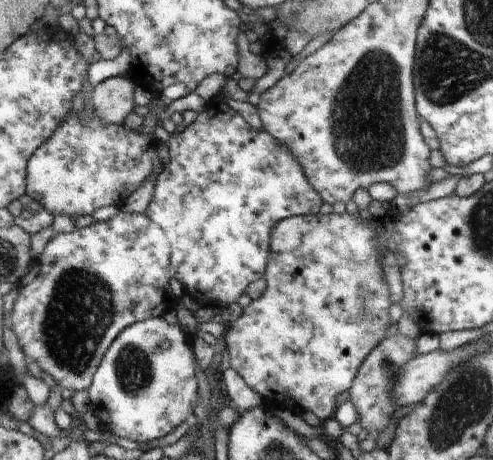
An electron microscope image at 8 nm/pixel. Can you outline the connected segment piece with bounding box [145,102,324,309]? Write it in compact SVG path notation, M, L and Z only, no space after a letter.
M216 102L209 103L205 110L199 112L196 120L183 132L170 134L167 146L169 150L168 164L155 178L153 195L147 206L145 215L150 220L155 221L169 240L169 271L171 278L180 280L186 294L192 296L200 306L214 306L223 309L232 304L232 302L237 302L238 298L245 293L247 286L251 282L263 278L269 253L269 234L274 225L294 215L318 214L324 202L308 182L299 160L296 160L296 157L288 148L280 144L266 130L250 127L238 111L234 111L230 107L218 105Z

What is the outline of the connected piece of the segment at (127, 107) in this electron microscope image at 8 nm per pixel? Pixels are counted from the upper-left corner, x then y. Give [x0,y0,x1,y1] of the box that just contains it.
[88,75,140,124]

